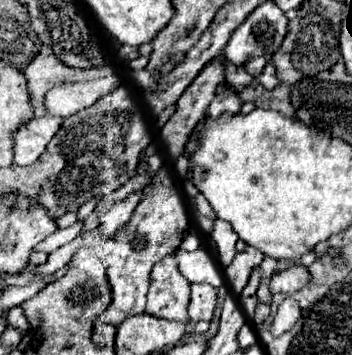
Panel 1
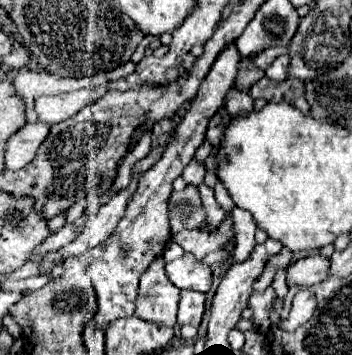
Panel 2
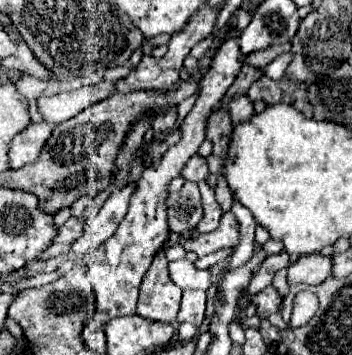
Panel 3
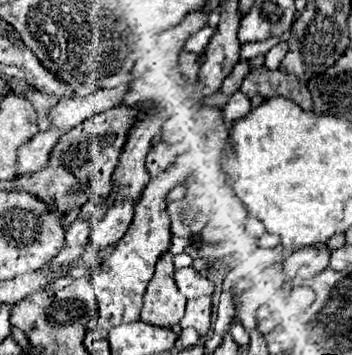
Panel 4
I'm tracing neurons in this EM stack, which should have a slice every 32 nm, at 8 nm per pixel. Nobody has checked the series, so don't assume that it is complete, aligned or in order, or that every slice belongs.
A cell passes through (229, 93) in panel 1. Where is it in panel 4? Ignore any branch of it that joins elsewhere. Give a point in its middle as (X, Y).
(238, 106)

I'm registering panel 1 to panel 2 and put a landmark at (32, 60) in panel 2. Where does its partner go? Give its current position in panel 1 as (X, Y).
(46, 53)

